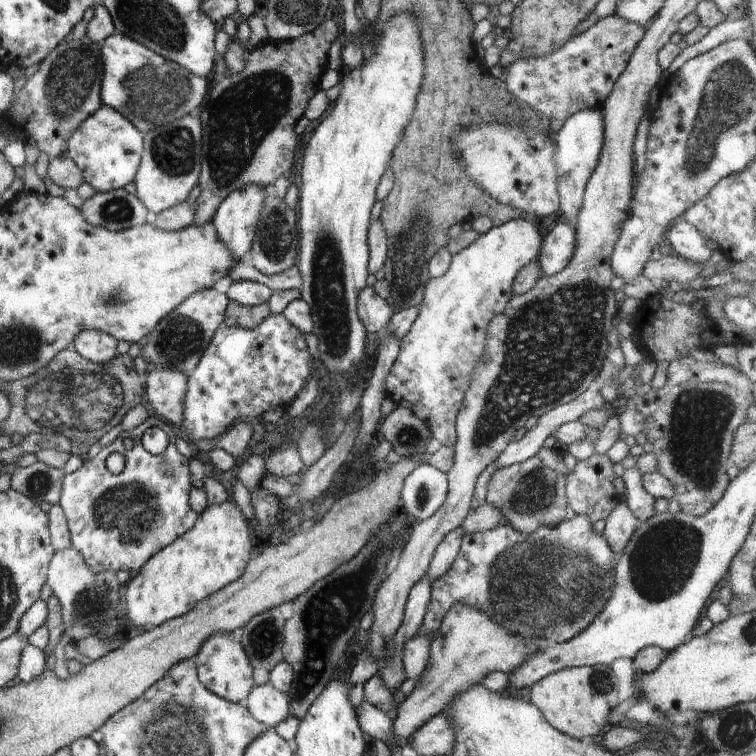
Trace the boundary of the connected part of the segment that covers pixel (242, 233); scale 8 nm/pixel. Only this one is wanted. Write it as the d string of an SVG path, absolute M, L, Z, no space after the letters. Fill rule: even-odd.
M257 184L231 192L213 216L217 235L237 261L251 252L256 225L267 194L270 194L270 189Z

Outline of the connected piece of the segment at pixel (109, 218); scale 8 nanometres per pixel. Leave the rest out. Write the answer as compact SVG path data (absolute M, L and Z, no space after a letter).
M124 189L97 192L85 200L81 211L94 226L121 231L146 223L148 209L140 199Z

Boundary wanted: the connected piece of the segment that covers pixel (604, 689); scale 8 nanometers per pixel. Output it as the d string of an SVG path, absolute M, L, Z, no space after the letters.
M610 665L570 667L545 676L531 686L531 703L556 729L576 740L592 738L609 726L609 716L620 702L619 678Z

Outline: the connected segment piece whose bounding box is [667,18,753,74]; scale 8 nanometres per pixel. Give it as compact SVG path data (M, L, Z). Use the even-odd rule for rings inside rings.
M726 18L718 26L709 28L708 34L696 44L689 45L680 51L674 58L674 62L667 68L670 74L674 74L685 62L699 54L713 49L717 43L723 43L730 39L748 40L753 33L753 26L750 18Z

